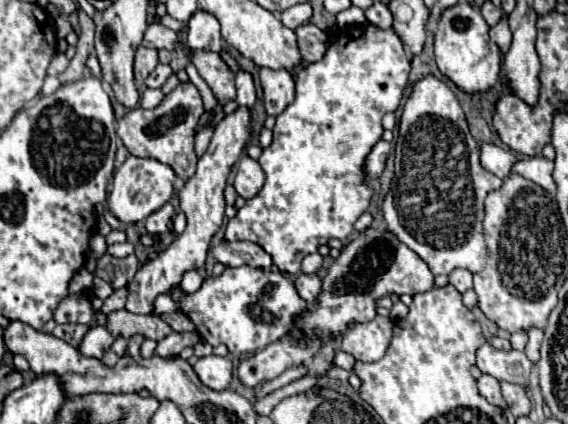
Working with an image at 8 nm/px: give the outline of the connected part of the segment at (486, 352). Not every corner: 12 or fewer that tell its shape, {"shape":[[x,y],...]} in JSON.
{"shape":[[486,342],[476,366],[500,382],[528,386],[532,362]]}

